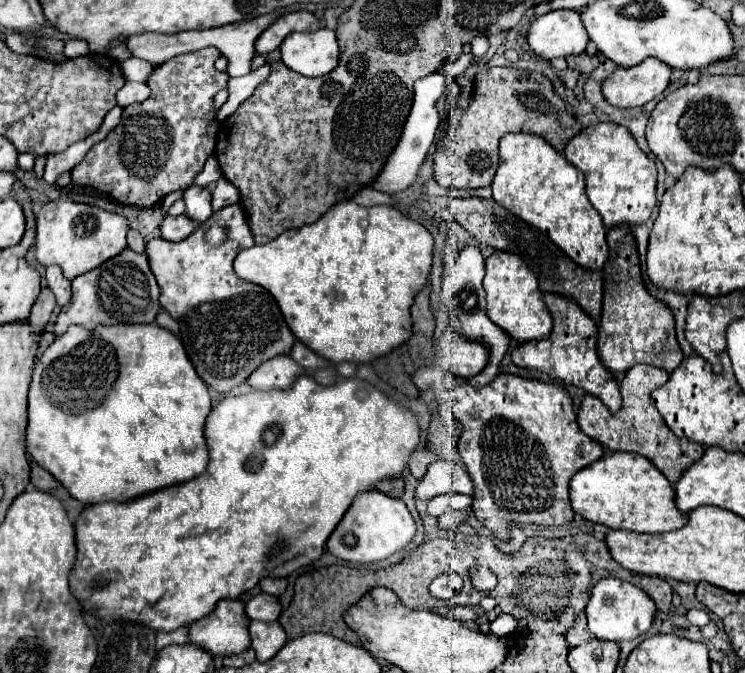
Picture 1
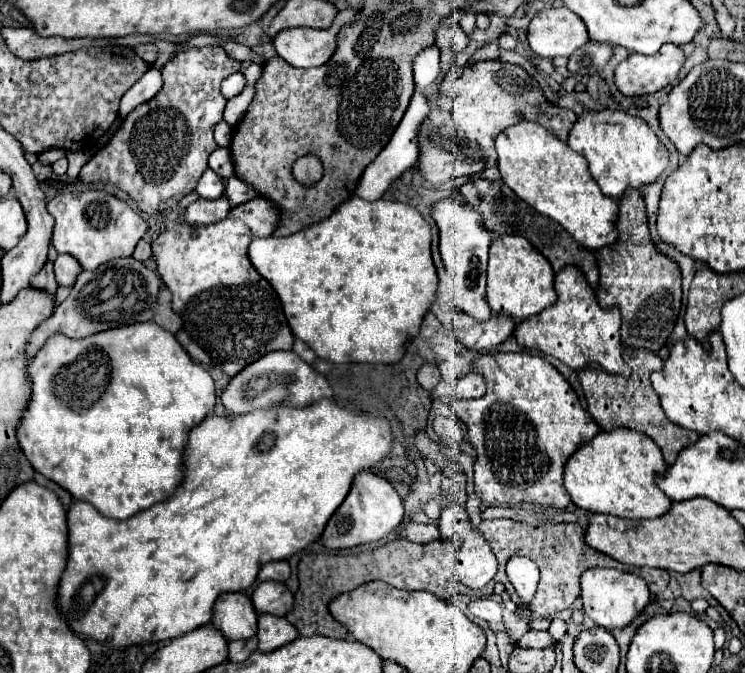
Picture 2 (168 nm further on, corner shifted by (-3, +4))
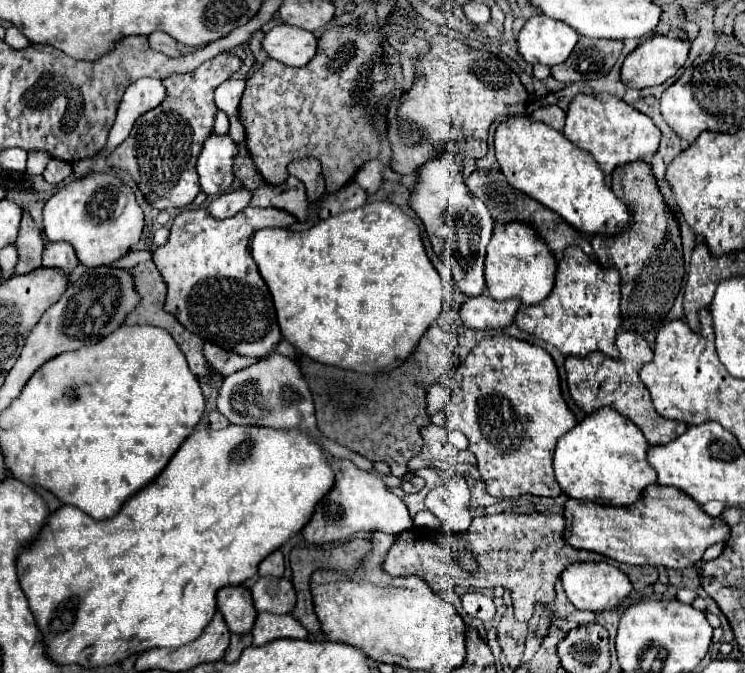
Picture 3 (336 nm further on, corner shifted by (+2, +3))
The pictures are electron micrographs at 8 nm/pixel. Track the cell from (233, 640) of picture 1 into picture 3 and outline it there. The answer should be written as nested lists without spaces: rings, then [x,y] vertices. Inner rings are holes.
[[[224,586],[218,590],[218,610],[234,634],[248,634],[256,622],[256,608],[246,586]]]

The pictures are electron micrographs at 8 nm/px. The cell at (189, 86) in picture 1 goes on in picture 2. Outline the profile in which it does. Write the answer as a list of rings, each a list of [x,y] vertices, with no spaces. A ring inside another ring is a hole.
[[[193,47],[177,53],[165,67],[163,67],[163,87],[161,91],[149,99],[147,103],[135,107],[127,119],[123,119],[117,133],[109,139],[109,143],[97,151],[81,169],[79,181],[81,183],[111,183],[125,191],[137,207],[147,213],[155,215],[167,207],[173,207],[181,197],[191,193],[197,187],[199,177],[207,169],[209,155],[219,147],[213,139],[213,127],[223,119],[223,109],[227,99],[221,95],[221,83],[227,75],[237,73],[241,69],[239,61],[227,57],[223,47]]]

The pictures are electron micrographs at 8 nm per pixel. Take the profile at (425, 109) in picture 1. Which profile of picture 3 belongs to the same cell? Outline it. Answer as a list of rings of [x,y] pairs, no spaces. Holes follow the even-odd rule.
[[[370,160],[370,162],[366,162],[360,170],[358,170],[358,174],[354,176],[354,182],[356,184],[360,184],[366,192],[376,192],[378,190],[378,186],[380,186],[380,182],[382,182],[382,164],[380,164],[380,160]]]

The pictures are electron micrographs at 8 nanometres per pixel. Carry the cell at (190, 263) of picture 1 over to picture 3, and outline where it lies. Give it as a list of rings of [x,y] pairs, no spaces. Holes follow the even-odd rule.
[[[248,206],[224,220],[210,216],[206,208],[180,212],[172,222],[166,246],[154,252],[154,264],[168,286],[164,310],[176,316],[186,330],[240,356],[264,358],[274,352],[282,334],[270,290],[250,254],[250,238],[262,228],[288,228],[294,222],[292,214],[276,208]]]

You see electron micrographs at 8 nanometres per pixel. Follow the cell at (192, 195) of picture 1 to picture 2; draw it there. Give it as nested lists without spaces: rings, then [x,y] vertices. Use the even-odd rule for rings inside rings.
[[[207,169],[207,171],[201,175],[201,179],[199,179],[195,191],[197,191],[197,195],[199,195],[201,199],[215,201],[215,199],[219,199],[219,197],[223,195],[223,189],[225,189],[223,179],[221,179],[215,171]]]

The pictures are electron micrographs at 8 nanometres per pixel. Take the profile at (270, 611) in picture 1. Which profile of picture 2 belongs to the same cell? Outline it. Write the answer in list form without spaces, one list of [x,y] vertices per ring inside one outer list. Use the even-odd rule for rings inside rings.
[[[267,581],[267,583],[257,585],[251,601],[253,601],[253,607],[259,615],[271,613],[271,615],[281,617],[293,607],[293,593],[283,583]]]

